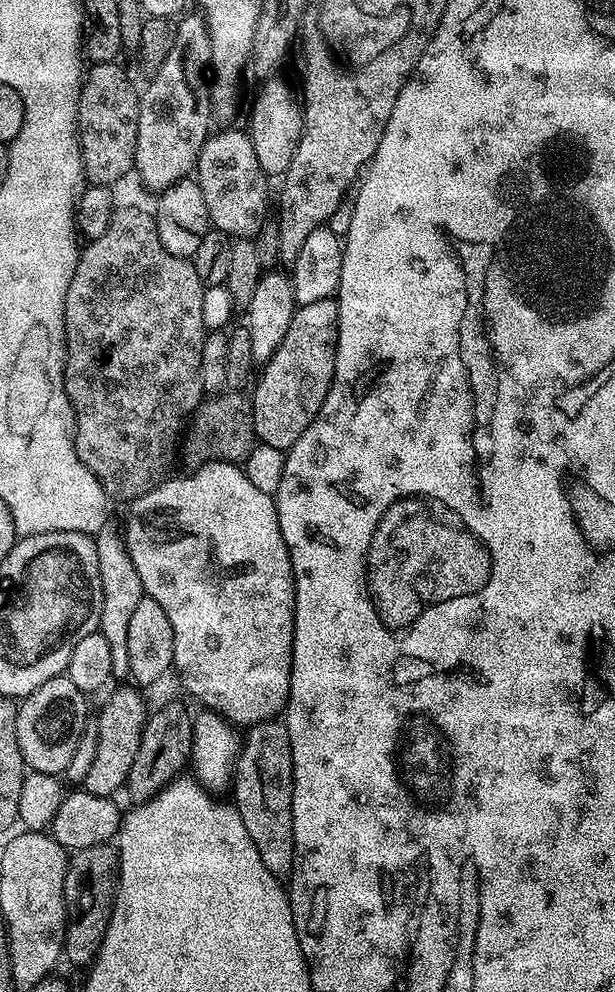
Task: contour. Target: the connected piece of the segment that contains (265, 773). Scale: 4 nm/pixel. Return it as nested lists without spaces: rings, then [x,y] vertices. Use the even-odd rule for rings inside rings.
[[[273,718],[251,725],[243,733],[242,743],[238,748],[234,783],[231,785],[234,803],[246,830],[250,830],[250,838],[254,838],[254,846],[258,846],[258,854],[262,854],[262,862],[266,862],[266,870],[270,870],[281,878],[291,873],[296,862],[296,843],[294,842],[294,814],[292,813],[292,743],[287,723],[283,719]]]

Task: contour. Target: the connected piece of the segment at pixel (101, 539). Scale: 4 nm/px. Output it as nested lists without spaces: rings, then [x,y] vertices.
[[[105,526],[94,537],[98,550],[98,578],[102,582],[102,618],[99,631],[110,642],[110,658],[114,661],[112,667],[113,677],[127,677],[130,666],[130,654],[126,652],[126,638],[130,631],[130,618],[134,609],[144,597],[142,578],[138,578],[138,569],[135,568],[130,554],[124,548],[121,533]]]

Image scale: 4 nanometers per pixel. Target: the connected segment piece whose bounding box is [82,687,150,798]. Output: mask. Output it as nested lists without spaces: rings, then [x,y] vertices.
[[[135,687],[132,688],[118,689],[105,702],[100,717],[95,717],[94,722],[98,726],[98,750],[94,754],[94,763],[90,765],[90,774],[86,774],[82,785],[85,792],[112,798],[117,795],[115,792],[119,788],[121,791],[127,785],[134,758],[138,758],[138,750],[144,737],[144,725],[150,720],[143,698],[135,692]]]

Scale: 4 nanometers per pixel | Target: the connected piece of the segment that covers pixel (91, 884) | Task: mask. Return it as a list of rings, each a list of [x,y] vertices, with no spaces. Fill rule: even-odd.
[[[109,842],[98,846],[77,848],[68,857],[68,873],[64,883],[64,909],[68,912],[68,922],[64,929],[64,950],[62,953],[65,961],[72,964],[91,965],[100,953],[104,944],[106,930],[110,926],[112,903],[116,900],[116,885],[120,871],[120,854],[115,843]]]

